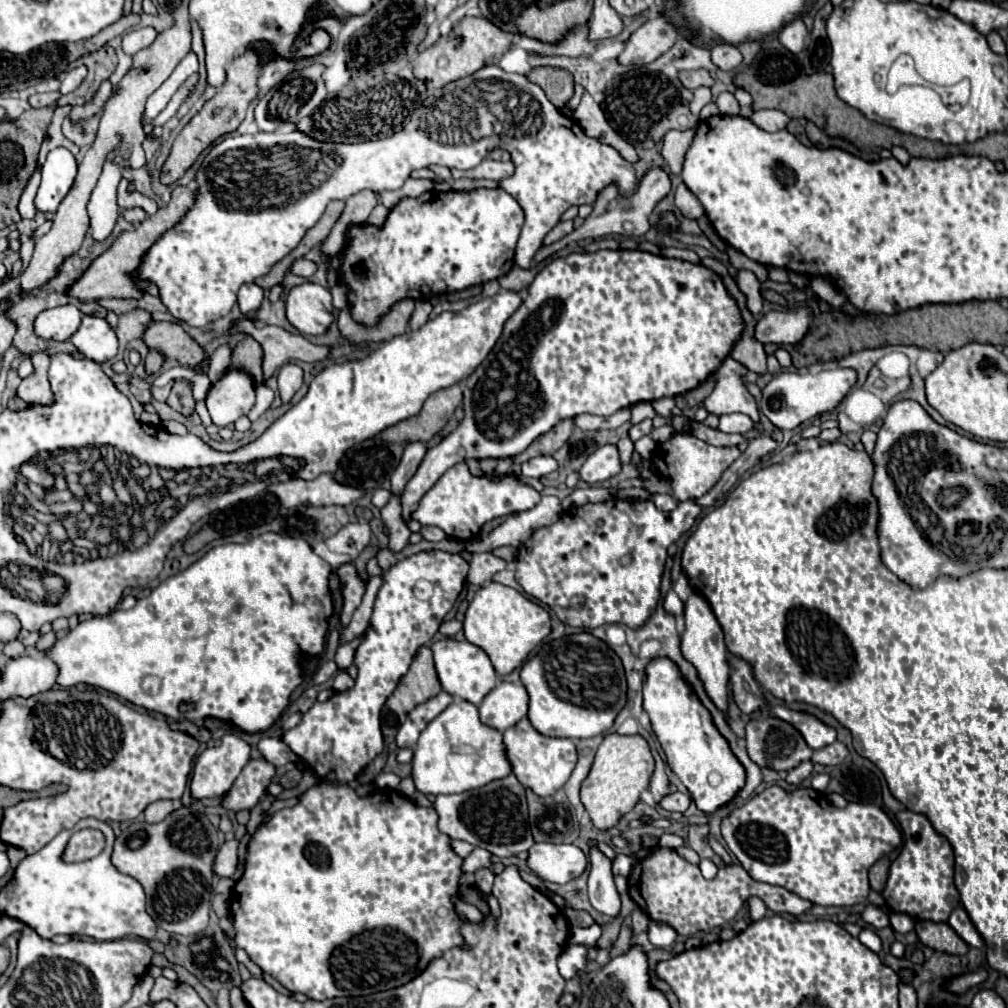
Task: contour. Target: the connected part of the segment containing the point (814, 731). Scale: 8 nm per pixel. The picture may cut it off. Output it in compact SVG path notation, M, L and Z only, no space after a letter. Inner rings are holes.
M785 705L775 707L771 713L775 717L779 717L779 719L789 721L791 725L795 725L801 731L801 735L805 737L805 741L807 741L807 745L811 749L819 749L819 747L825 747L825 745L829 745L829 743L835 741L835 729L829 727L829 725L825 725L823 721L819 721L811 713L793 711L793 709L785 707Z

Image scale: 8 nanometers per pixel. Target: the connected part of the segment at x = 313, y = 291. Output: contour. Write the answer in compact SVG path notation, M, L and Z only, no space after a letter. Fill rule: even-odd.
M315 283L295 285L285 301L287 321L303 335L321 335L333 317L329 289Z

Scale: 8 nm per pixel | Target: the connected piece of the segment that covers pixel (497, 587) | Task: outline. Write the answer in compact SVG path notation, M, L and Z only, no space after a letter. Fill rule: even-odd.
M493 581L483 585L475 593L463 619L465 639L489 655L497 675L507 675L513 669L521 667L527 655L535 649L535 645L543 637L549 635L549 631L551 631L551 619L543 607L529 601L519 591Z

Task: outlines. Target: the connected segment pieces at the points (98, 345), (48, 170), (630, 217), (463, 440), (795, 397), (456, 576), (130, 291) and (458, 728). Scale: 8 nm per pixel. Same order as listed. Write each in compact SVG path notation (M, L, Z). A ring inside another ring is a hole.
M83 315L79 329L71 335L71 343L93 361L111 361L117 353L117 337L105 319Z
M57 147L49 151L47 161L41 167L41 185L35 197L39 213L55 213L63 197L73 187L77 177L77 163L69 149Z
M651 167L643 173L643 177L637 181L637 187L635 191L631 191L629 195L623 195L619 191L619 187L615 183L603 187L599 193L597 193L597 199L593 203L593 211L591 215L585 219L585 223L575 229L573 233L565 236L563 239L554 242L549 247L541 247L535 255L535 261L540 263L547 258L551 257L554 253L568 246L573 241L579 241L579 239L597 239L597 237L605 237L605 235L611 235L611 233L617 233L617 235L625 235L625 223L631 223L633 225L633 231L631 235L633 237L641 237L643 233L649 231L649 215L651 211L655 209L655 205L667 197L667 193L671 191L671 177L669 173L663 169L663 167Z
M637 249L573 253L547 263L529 285L521 307L505 323L487 359L461 383L465 419L439 445L427 451L417 473L407 483L401 495L403 519L409 519L417 501L459 461L515 457L561 419L581 413L613 415L639 401L675 397L695 389L729 355L741 331L743 319L737 303L725 291L721 277L703 265Z
M835 369L835 371L819 371L819 373L781 371L763 389L759 407L775 427L779 427L781 431L787 431L787 429L799 427L801 423L821 413L833 411L855 383L857 383L855 369Z
M421 551L421 553L415 553L411 557L405 557L403 561L397 561L393 567L389 567L383 573L385 583L381 585L381 589L377 593L373 617L371 617L371 625L367 629L365 641L355 651L355 665L358 668L355 685L343 693L333 693L333 697L325 703L315 701L313 707L303 715L301 723L297 727L285 731L281 737L311 767L311 771L317 775L319 781L313 787L309 787L293 807L285 807L279 813L271 815L271 819L267 823L259 825L257 831L253 833L249 847L247 847L245 871L233 887L231 917L233 917L233 929L235 929L235 945L239 949L243 949L251 957L253 963L257 963L271 977L275 977L291 993L303 993L309 999L325 1001L325 999L333 999L333 997L357 997L357 995L371 995L377 991L393 989L393 987L399 987L399 985L411 981L413 977L417 977L427 967L427 963L431 959L435 959L441 953L445 953L447 949L463 943L463 937L459 935L461 917L455 913L455 909L449 901L449 897L457 893L457 881L461 877L463 859L459 855L455 855L453 849L449 847L451 839L437 829L435 809L433 807L419 807L395 791L377 793L373 797L359 797L355 793L355 789L351 789L347 783L356 779L364 768L383 751L383 735L381 735L381 719L379 719L381 707L387 701L387 697L393 693L393 689L397 687L399 679L407 673L411 659L417 653L417 649L421 645L425 645L437 633L439 623L443 621L447 611L453 607L457 595L461 593L463 581L467 577L467 569L469 569L469 565L463 557L453 555L453 553L445 553L445 551Z
M175 187L171 193L171 201L157 209L155 215L147 217L145 221L141 221L135 229L131 231L123 231L107 251L103 251L95 261L91 261L91 265L85 269L85 273L79 277L79 281L75 281L75 285L71 285L71 289L67 289L69 297L81 299L81 301L99 301L105 297L115 297L115 299L131 299L131 297L141 297L141 291L133 287L131 279L127 277L129 273L135 273L145 251L153 245L155 239L159 239L167 229L171 229L175 223L181 221L181 217L185 215L185 211L193 205L193 191L187 187Z
M455 699L423 729L411 765L413 783L423 795L463 793L511 773L511 765L503 749L503 735L479 721L475 705L459 699Z

